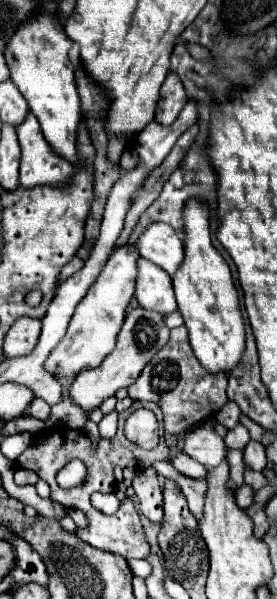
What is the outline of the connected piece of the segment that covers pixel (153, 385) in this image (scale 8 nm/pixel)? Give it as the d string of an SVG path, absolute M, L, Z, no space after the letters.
M179 326L171 330L169 342L149 360L135 384L129 386L129 398L155 402L163 410L165 434L179 436L181 432L193 428L197 420L213 418L227 404L225 388L227 376L223 372L217 376L209 376L209 372L205 372L201 364L197 364L197 358L193 356L193 350L189 346L187 328Z

